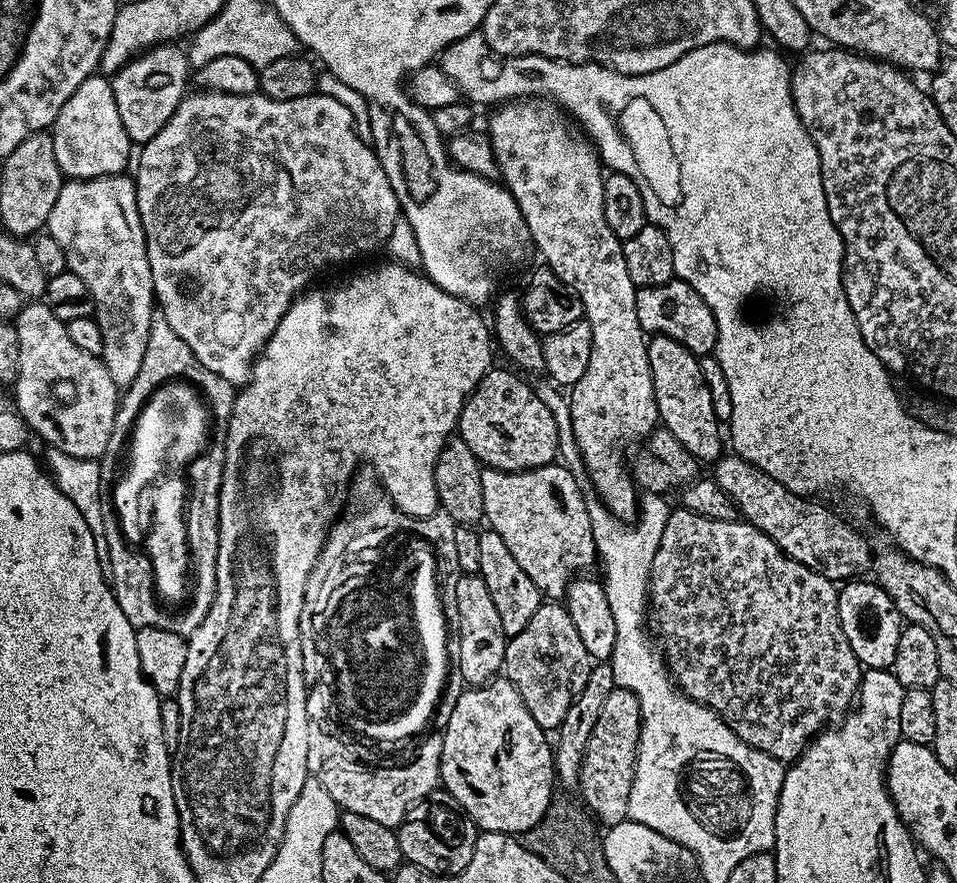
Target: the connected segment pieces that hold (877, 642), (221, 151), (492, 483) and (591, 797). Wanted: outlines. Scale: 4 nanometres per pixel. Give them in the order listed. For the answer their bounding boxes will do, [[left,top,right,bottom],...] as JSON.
[[838,578,902,669],[135,91,402,386],[480,462,598,602],[578,688,639,826]]

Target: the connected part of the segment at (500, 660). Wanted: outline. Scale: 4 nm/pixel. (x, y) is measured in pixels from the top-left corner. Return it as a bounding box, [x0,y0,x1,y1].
[454,574,509,686]

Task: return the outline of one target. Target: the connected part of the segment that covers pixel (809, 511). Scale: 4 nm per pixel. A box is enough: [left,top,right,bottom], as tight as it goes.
[714,454,874,582]

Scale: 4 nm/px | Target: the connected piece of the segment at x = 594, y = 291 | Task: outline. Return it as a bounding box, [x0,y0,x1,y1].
[486,98,660,522]

